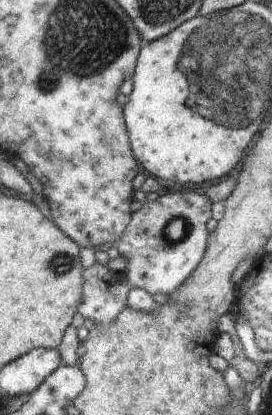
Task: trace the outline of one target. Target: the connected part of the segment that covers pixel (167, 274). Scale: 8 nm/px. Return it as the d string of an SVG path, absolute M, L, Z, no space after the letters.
M173 192L158 197L155 201L143 202L141 208L132 214L123 236L113 245L125 258L126 269L123 280L133 287L143 287L149 294L170 294L178 289L201 262L206 251L207 221L212 217L212 203L207 195L191 192Z

